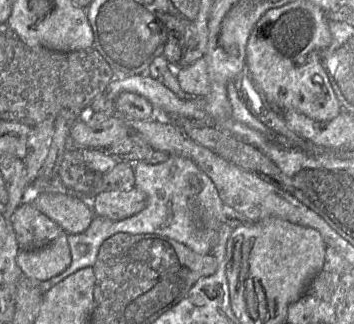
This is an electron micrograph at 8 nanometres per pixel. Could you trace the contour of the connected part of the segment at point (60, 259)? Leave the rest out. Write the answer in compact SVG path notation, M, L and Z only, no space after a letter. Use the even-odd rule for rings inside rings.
M67 233L62 234L52 243L38 250L20 251L17 264L23 276L32 281L44 282L64 272L72 261L67 236Z

